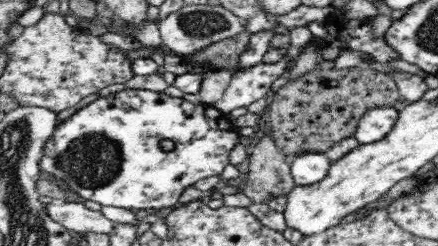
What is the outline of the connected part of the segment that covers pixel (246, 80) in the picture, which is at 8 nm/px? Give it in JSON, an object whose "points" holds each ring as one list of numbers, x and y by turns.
{"points":[[284,58,277,64,259,62,236,71,223,98,214,104,215,110,226,115,237,108,247,107,261,98,268,98,272,91,271,85,285,72,286,64]]}

